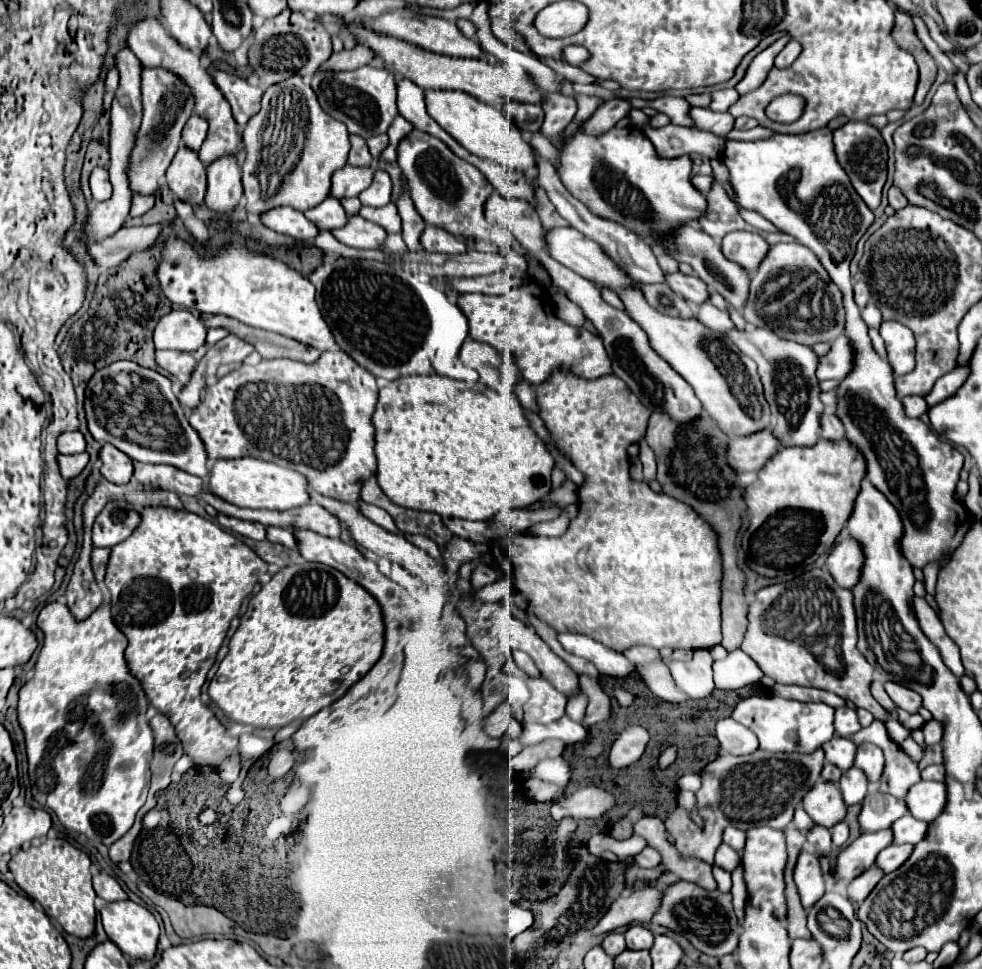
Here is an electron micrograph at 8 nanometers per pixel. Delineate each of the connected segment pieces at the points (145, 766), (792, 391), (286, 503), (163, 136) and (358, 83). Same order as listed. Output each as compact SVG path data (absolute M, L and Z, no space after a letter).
M53 601L41 609L41 613L37 617L37 627L43 631L45 641L39 651L39 659L33 669L35 671L33 677L19 691L19 707L17 707L17 719L19 719L19 725L25 733L25 747L27 747L27 759L29 759L29 779L33 785L33 797L43 809L53 811L65 829L83 833L83 835L87 835L87 839L97 839L109 847L111 843L115 843L117 839L121 839L121 835L125 835L129 831L129 827L135 821L137 811L145 803L145 795L149 789L149 779L151 779L149 763L151 763L151 755L153 755L153 731L145 719L145 711L147 711L149 703L147 703L147 697L145 697L139 681L131 675L131 671L127 667L127 661L125 661L127 637L113 623L109 603L103 603L101 607L97 607L97 611L91 613L87 619L77 621L65 603Z
M733 329L729 337L759 367L759 377L765 387L765 399L771 405L773 435L777 435L777 441L783 447L815 445L819 441L821 411L825 411L825 407L819 401L819 385L815 377L817 355L813 353L813 349L807 345L799 345L795 341L785 341L769 329Z
M221 459L213 463L209 471L209 483L207 491L225 499L227 503L233 503L237 507L247 509L271 509L271 511L287 511L293 507L301 507L309 501L307 493L307 481L297 471L291 471L287 467L279 467L275 463L267 463L261 459Z
M143 67L141 77L143 77L141 81L143 123L131 155L129 181L131 181L131 189L137 191L137 195L149 195L159 189L159 179L165 175L173 155L179 149L181 129L185 127L187 119L193 115L193 97L189 95L187 85L181 85L181 79L177 79L173 73L165 69Z
M363 65L355 71L317 73L311 87L317 93L317 99L323 107L323 111L333 115L341 123L345 123L349 133L361 135L363 139L387 133L393 119L399 115L399 111L397 111L397 81L395 81L395 75L389 73L387 69Z

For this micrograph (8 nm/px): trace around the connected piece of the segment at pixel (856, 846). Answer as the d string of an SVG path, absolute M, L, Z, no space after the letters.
M891 829L877 833L861 833L849 847L845 847L837 855L835 879L851 881L857 875L861 875L865 869L869 869L875 863L879 851L891 845L891 839L893 839Z

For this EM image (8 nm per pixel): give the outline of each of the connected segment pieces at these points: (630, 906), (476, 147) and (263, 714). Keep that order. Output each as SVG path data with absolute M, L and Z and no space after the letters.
M653 885L641 891L633 891L629 897L619 897L605 917L595 925L593 933L609 933L629 923L649 923L653 919L653 911L661 905L661 891L663 885Z
M425 91L425 103L427 103L427 113L471 155L489 159L497 165L503 165L515 171L521 171L535 185L535 179L537 179L535 173L527 173L527 171L537 171L537 165L535 165L537 153L523 139L521 131L517 129L515 123L511 123L507 115L499 113L491 105L481 103L461 91Z
M303 561L303 563L289 565L289 567L281 569L279 573L275 573L269 583L261 585L261 591L257 595L253 595L253 603L249 601L247 613L241 617L241 623L229 641L229 653L219 663L219 669L209 683L209 697L225 713L225 717L229 721L241 723L241 725L251 725L255 729L281 729L281 727L289 725L291 721L297 721L297 719L305 721L311 715L315 715L317 711L321 711L323 707L335 703L339 697L343 697L347 693L347 689L351 685L355 685L377 663L377 659L381 657L381 651L383 651L383 633L385 633L385 627L383 627L381 607L361 585L357 585L355 581L349 581L341 571L337 571L329 565L323 565L323 563Z

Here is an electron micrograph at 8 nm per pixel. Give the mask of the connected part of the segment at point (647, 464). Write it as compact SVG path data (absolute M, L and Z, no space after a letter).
M645 439L639 443L639 447L641 447L641 461L643 461L643 477L645 481L653 481L655 479L655 455L645 443Z

